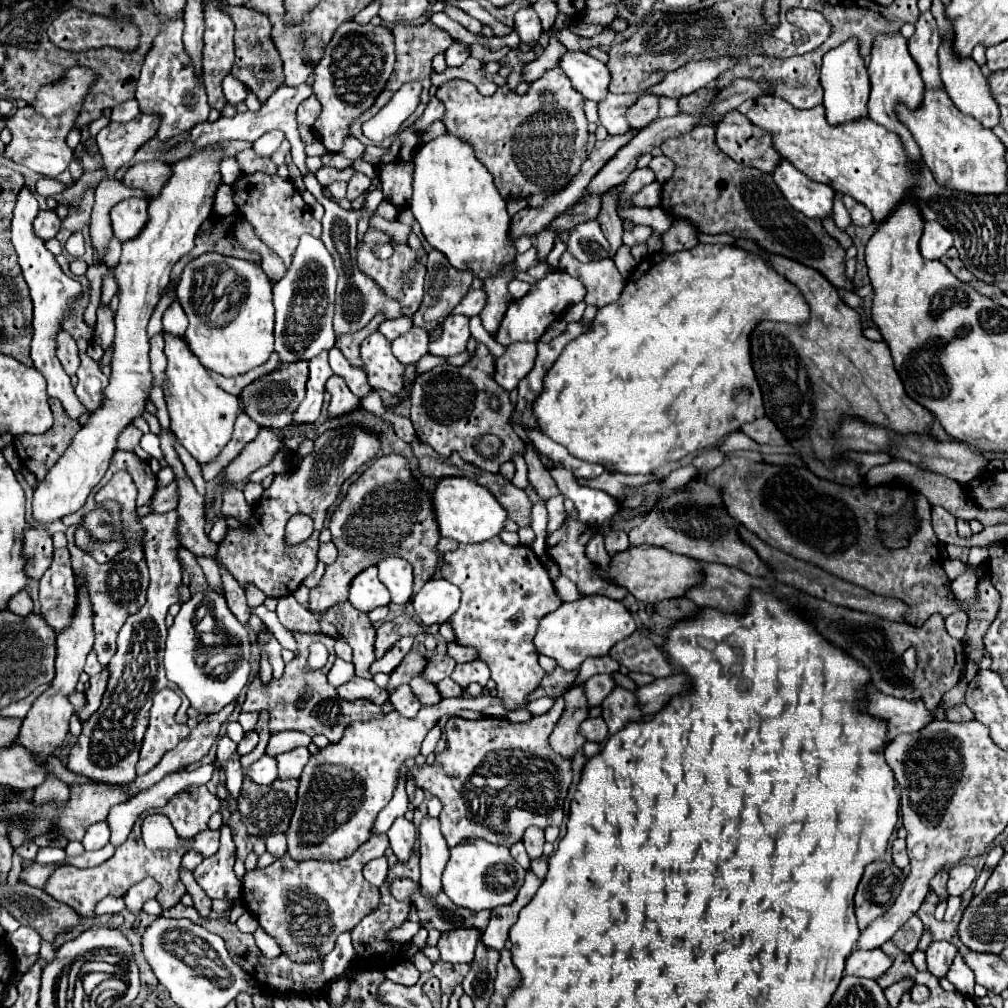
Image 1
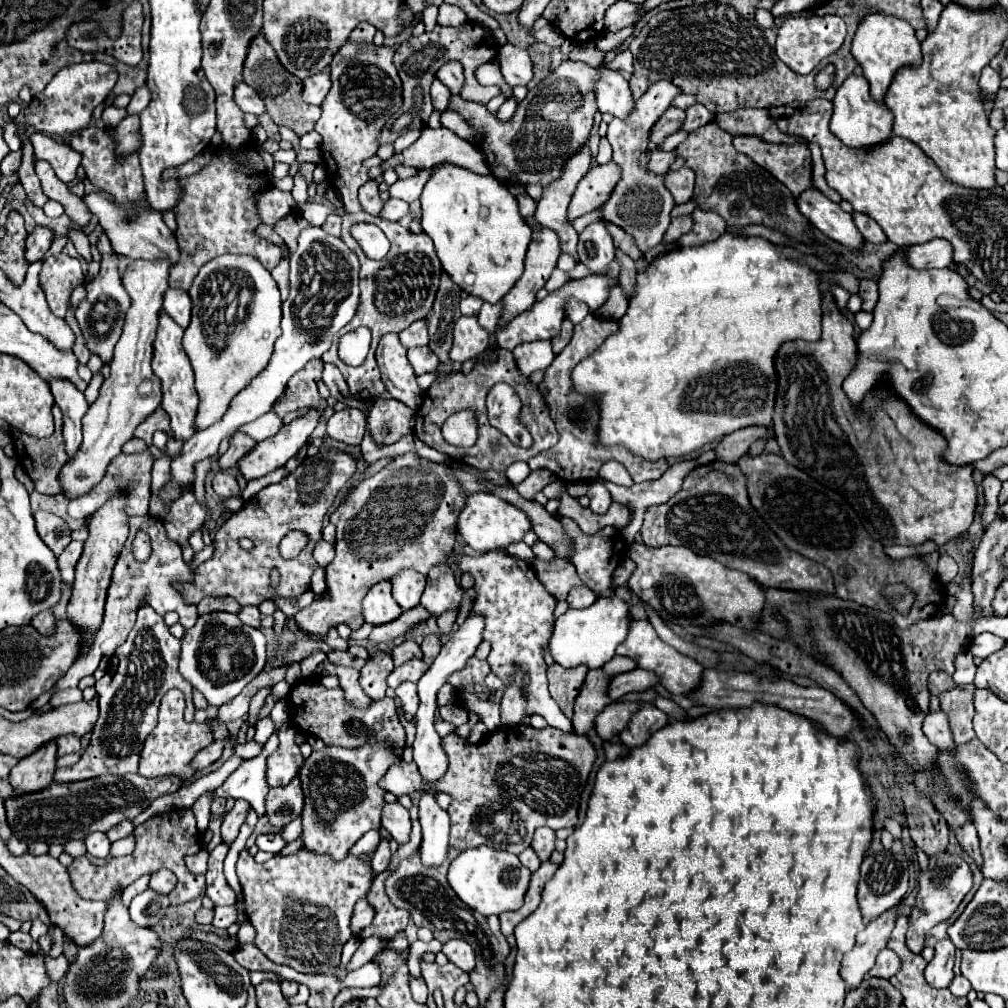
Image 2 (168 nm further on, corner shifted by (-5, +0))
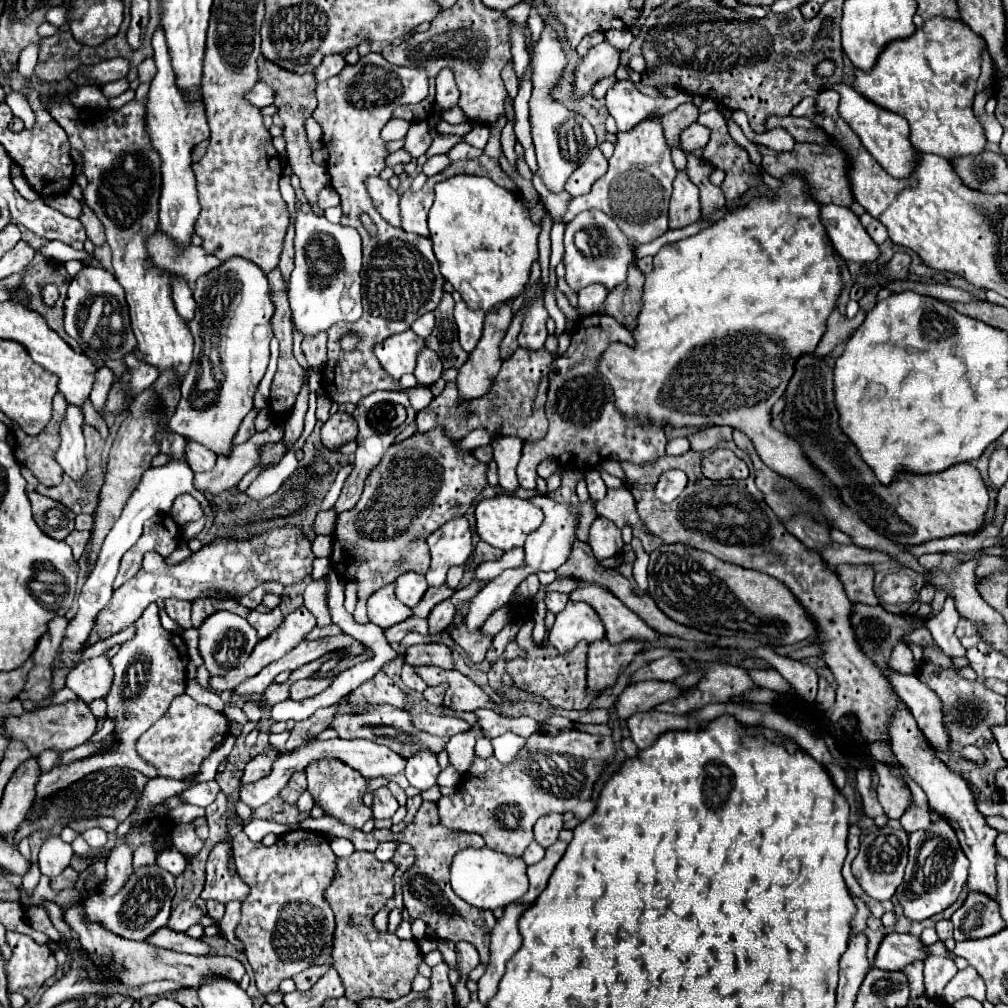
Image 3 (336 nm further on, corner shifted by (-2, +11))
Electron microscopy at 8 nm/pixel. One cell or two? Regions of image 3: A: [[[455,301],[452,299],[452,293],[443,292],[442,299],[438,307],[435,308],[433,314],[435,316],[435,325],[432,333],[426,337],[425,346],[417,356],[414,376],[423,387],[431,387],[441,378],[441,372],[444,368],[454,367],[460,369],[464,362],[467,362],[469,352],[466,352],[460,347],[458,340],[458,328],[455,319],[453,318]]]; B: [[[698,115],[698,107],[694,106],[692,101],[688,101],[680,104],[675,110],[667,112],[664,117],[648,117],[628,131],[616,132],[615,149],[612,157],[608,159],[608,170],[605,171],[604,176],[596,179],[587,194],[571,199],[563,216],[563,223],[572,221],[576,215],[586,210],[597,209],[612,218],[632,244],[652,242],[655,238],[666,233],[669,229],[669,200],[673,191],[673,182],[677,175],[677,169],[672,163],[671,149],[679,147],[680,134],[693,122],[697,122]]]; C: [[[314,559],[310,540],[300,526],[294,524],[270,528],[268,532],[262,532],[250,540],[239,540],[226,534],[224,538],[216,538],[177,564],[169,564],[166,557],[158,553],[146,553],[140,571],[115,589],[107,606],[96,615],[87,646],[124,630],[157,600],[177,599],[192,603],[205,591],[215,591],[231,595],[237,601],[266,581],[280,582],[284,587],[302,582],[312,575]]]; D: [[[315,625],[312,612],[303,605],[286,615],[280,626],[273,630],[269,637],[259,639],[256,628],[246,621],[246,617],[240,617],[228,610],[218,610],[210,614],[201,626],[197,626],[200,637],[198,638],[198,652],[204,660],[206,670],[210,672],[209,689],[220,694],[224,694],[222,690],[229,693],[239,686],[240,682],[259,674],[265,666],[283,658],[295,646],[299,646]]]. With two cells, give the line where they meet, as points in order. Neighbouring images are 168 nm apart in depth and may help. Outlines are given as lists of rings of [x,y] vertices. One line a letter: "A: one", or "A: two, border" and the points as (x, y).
A: two, border (425, 345), (439, 358), (443, 368)
B: two, border (661, 117), (660, 124), (663, 137), (671, 148)
C: one
D: two, border (259, 639), (247, 658), (223, 674), (210, 677)

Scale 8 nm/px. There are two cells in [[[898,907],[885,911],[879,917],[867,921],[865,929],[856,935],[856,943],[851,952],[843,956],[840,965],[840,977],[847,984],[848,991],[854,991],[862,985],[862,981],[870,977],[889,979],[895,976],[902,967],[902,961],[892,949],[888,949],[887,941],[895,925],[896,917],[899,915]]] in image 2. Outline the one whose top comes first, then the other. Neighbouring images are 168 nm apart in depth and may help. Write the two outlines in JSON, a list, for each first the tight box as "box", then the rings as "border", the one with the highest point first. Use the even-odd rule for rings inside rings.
[{"box":[839,907,899,991],"border":[[[898,907],[885,911],[879,917],[867,921],[865,929],[856,935],[855,946],[843,956],[839,971],[848,991],[860,987],[867,978],[876,963],[879,951],[887,946],[899,913]]]},{"box":[868,946,902,979],"border":[[[886,946],[883,950],[879,951],[876,963],[870,969],[868,976],[879,977],[883,979],[889,979],[895,976],[902,967],[902,961],[892,949],[888,949]]]}]

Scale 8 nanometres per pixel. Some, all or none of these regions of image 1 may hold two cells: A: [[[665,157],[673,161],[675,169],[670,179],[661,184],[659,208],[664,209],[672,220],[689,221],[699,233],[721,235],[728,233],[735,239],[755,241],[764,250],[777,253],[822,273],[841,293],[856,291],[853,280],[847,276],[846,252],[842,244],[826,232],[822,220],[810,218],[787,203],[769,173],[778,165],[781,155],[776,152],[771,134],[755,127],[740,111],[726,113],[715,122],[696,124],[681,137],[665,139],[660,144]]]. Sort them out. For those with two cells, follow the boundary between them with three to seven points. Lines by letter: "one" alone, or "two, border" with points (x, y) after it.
A: two, border (715, 122), (715, 144), (726, 155), (740, 164), (759, 168), (768, 174)

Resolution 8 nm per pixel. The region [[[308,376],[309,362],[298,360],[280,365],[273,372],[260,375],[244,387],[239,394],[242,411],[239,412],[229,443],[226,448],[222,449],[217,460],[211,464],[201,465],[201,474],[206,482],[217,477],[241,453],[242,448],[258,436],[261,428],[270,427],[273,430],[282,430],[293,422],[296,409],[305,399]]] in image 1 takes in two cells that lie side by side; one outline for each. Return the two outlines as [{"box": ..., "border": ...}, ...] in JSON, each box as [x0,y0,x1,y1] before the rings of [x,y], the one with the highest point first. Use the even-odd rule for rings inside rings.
[{"box":[239,360,309,430],"border":[[[298,360],[280,365],[273,372],[255,378],[239,394],[242,411],[258,422],[261,428],[270,427],[282,430],[293,422],[296,409],[303,403],[306,395],[306,382],[309,376],[309,362]]]},{"box":[201,411,261,482],"border":[[[240,411],[234,425],[233,435],[226,448],[222,449],[217,460],[211,464],[201,465],[203,479],[209,482],[217,477],[229,465],[229,463],[241,453],[242,448],[253,441],[261,429],[257,421],[250,418],[246,412]]]}]

